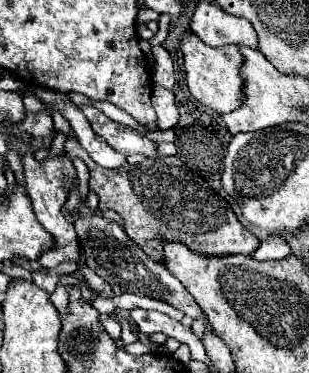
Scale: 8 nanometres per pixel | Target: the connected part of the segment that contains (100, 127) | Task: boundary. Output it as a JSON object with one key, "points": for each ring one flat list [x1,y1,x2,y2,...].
{"points":[[91,105,81,106,81,111,87,117,87,121,91,123,93,131,97,135,101,135,115,151,119,151,123,155,141,153,145,157,157,157,157,143,151,141,145,133,139,133,137,129,111,121,107,115,103,115,101,111,97,111]]}

